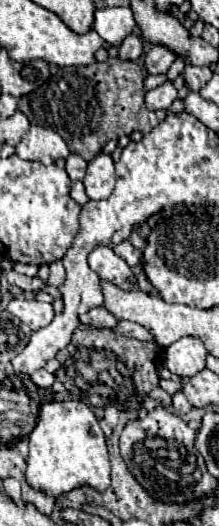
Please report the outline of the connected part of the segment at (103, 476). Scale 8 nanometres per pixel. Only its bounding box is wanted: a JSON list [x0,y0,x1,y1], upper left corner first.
[26,400,110,498]

